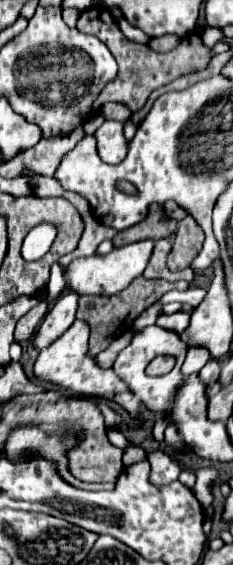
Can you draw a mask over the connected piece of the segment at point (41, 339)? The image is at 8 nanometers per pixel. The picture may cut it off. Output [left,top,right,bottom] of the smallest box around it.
[32,291,78,351]

